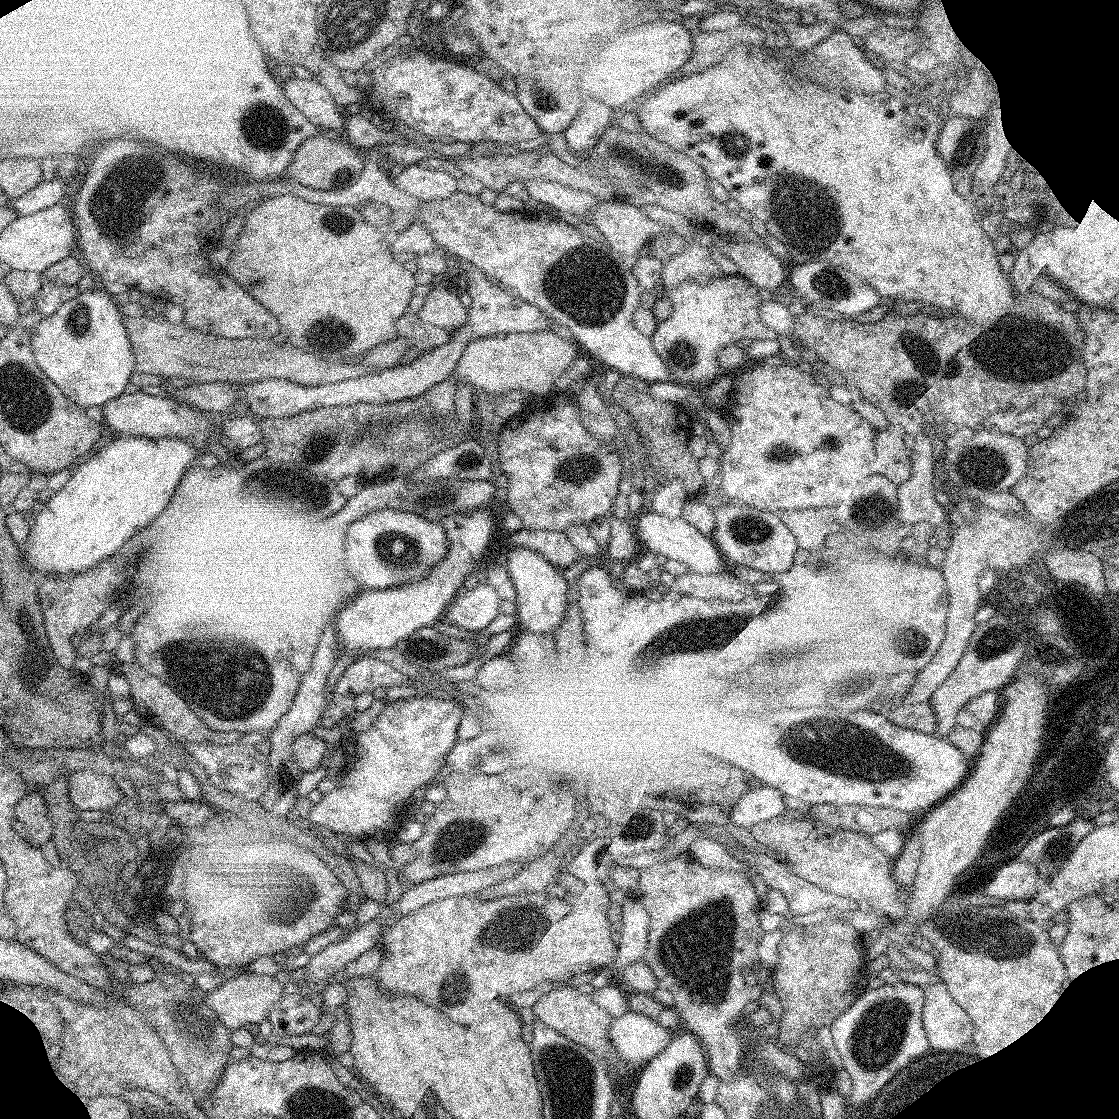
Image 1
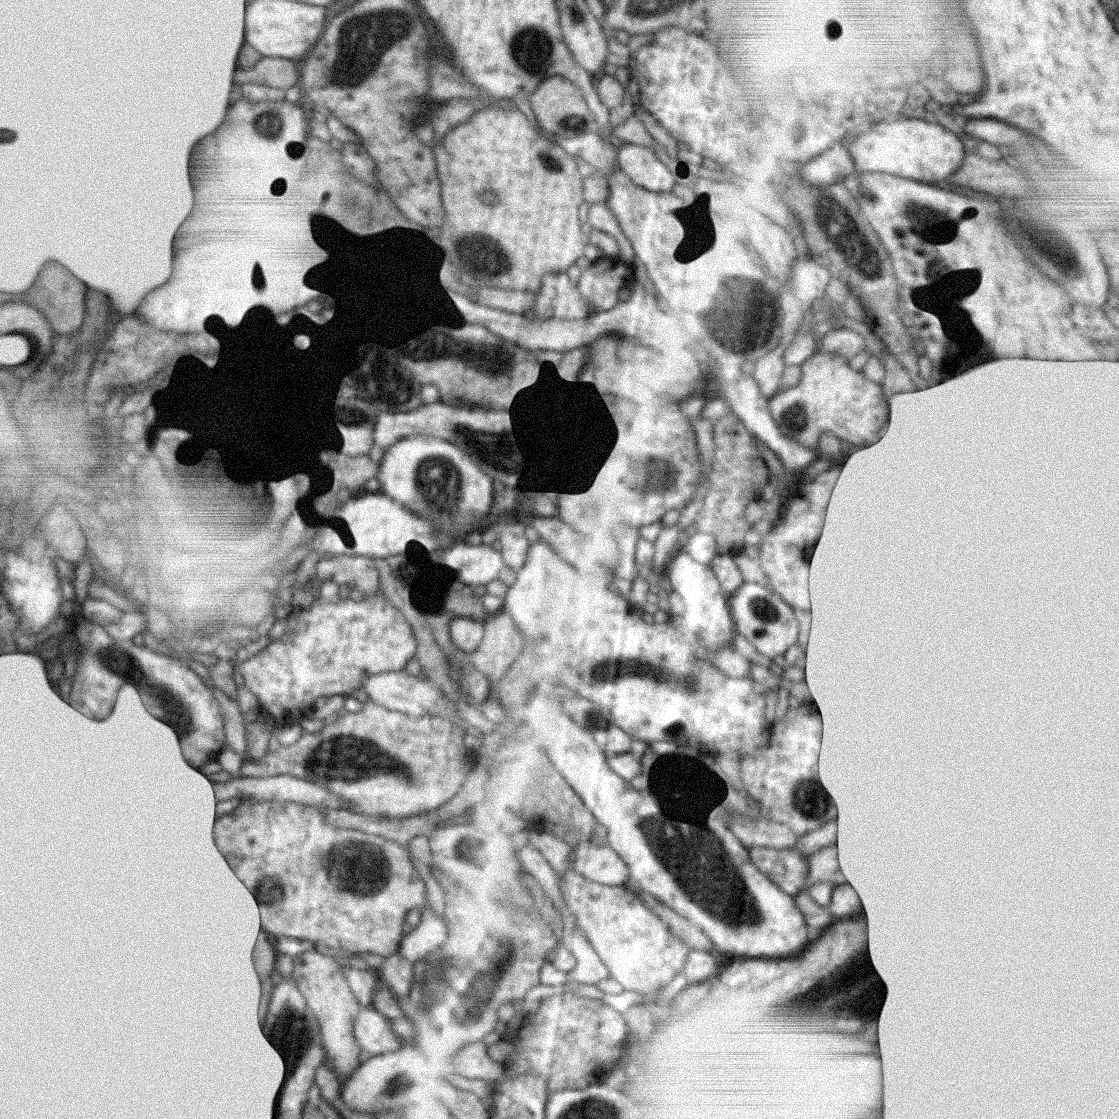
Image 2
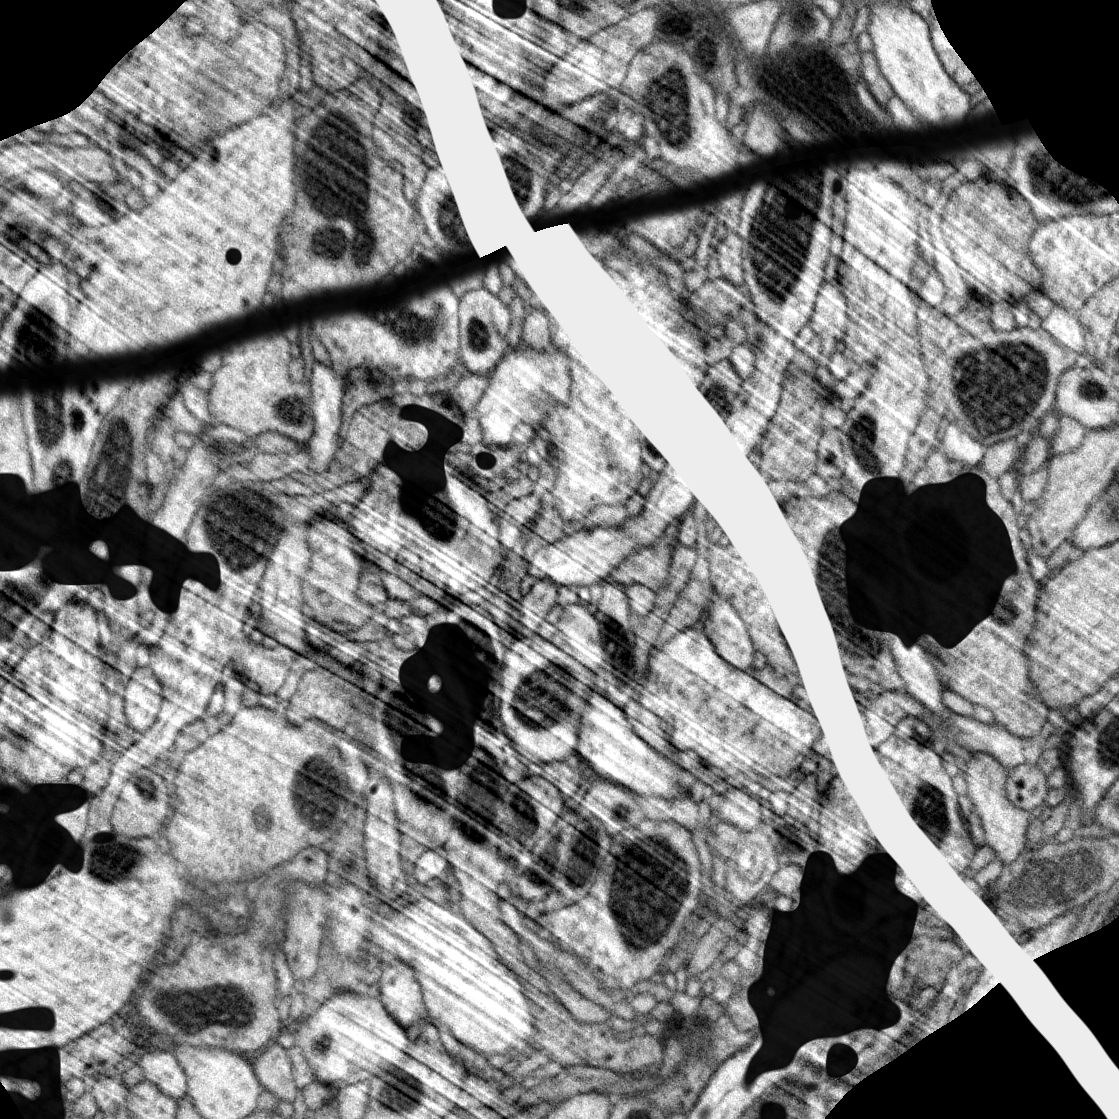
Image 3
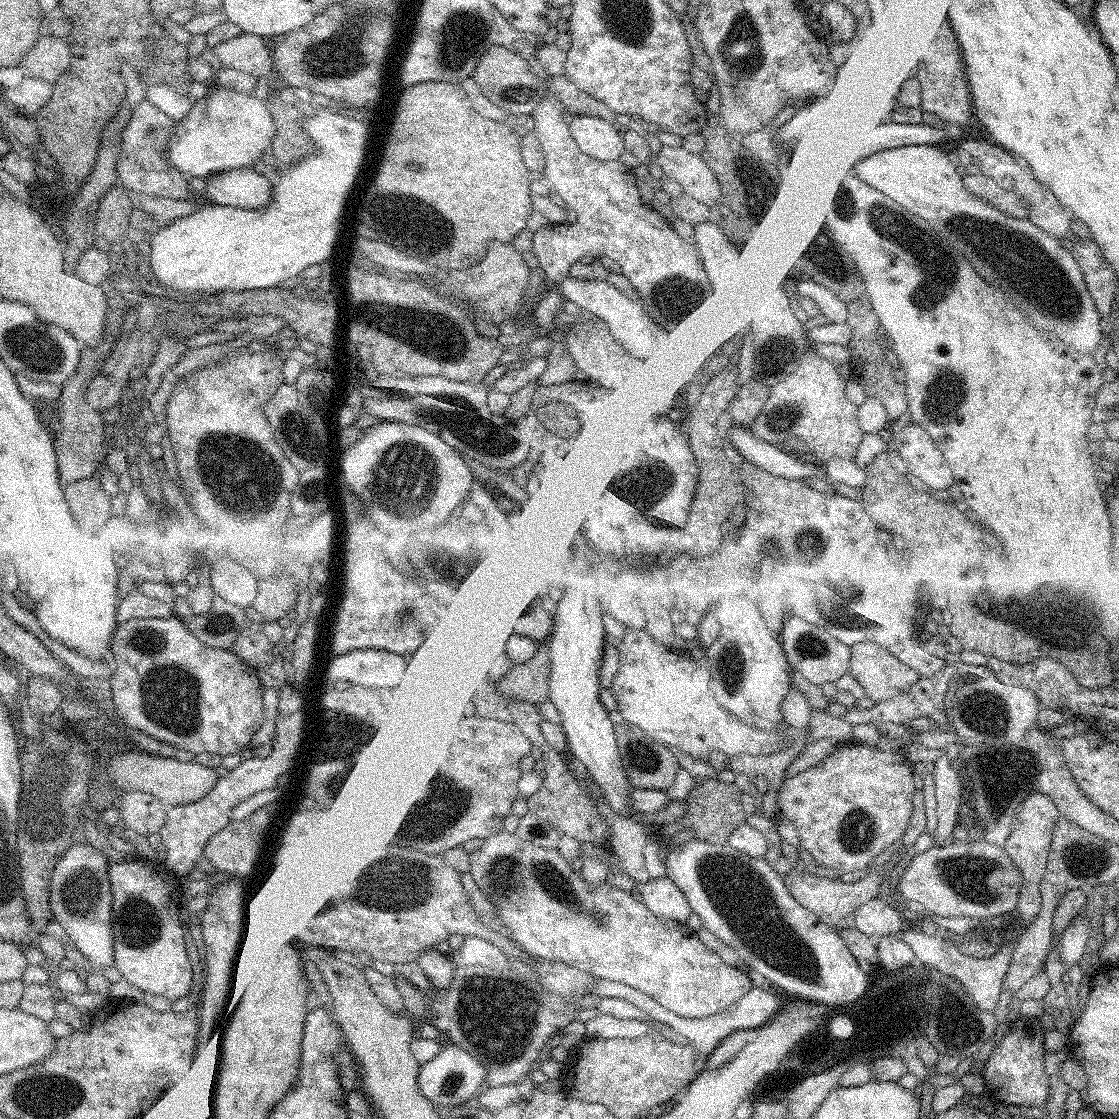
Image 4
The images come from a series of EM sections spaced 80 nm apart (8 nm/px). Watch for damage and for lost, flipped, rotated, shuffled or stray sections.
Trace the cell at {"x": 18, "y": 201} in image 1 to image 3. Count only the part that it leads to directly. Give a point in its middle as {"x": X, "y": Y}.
{"x": 163, "y": 1069}

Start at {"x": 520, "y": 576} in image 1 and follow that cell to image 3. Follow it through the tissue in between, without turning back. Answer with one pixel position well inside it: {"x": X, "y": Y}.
{"x": 785, "y": 229}

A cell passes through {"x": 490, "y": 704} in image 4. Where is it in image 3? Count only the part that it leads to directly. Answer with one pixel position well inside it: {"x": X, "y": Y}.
{"x": 689, "y": 607}

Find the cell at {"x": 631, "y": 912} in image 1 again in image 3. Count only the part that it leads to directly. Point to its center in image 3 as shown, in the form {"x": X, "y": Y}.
{"x": 958, "y": 443}

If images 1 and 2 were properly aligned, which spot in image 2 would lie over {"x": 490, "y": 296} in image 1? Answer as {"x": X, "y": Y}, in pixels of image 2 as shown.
{"x": 644, "y": 300}

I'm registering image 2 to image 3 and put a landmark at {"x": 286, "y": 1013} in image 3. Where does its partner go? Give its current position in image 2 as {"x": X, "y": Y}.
{"x": 312, "y": 115}

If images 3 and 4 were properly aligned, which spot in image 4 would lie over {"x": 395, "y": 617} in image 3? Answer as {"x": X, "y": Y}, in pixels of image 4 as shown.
{"x": 523, "y": 375}

